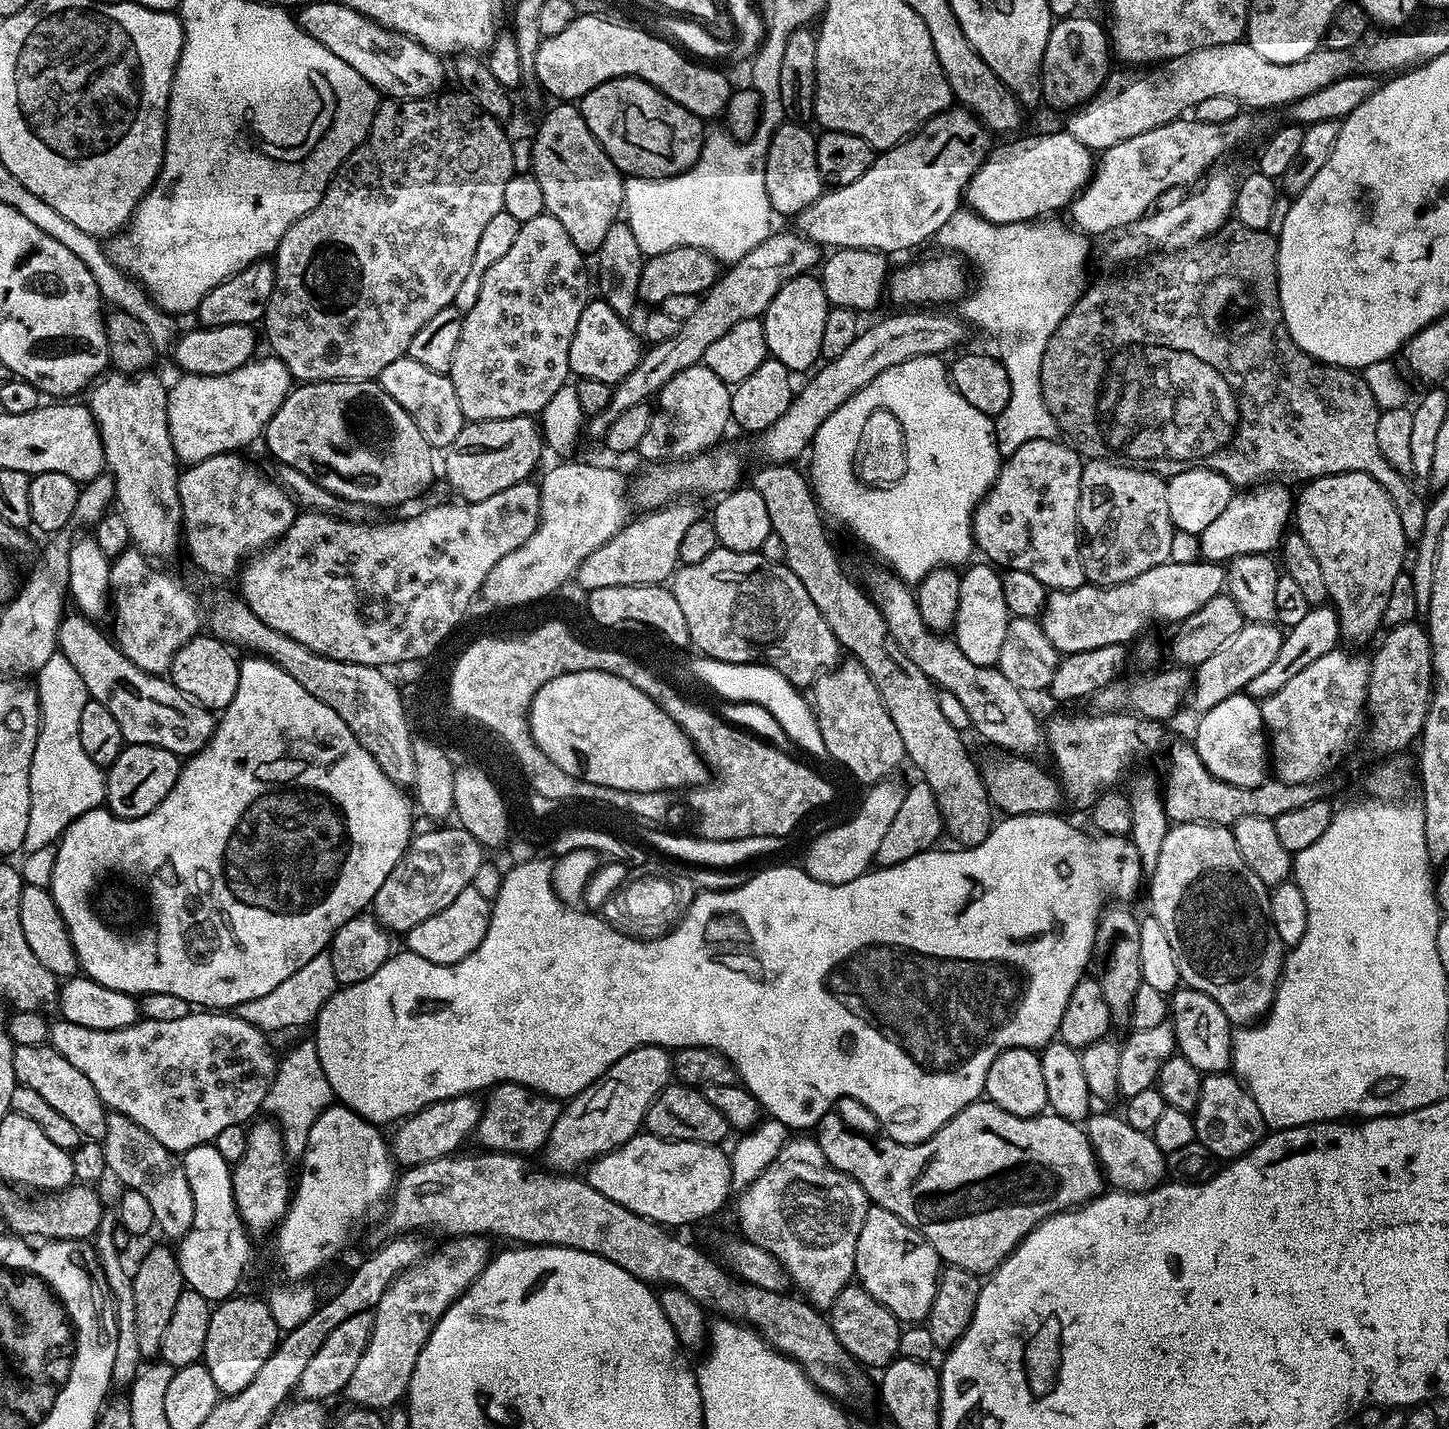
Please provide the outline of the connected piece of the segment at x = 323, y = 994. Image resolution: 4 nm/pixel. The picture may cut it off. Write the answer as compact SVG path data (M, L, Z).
M321 954L310 958L306 966L294 970L294 974L290 974L286 982L274 986L270 994L262 994L262 998L242 1002L234 1009L234 1012L246 1022L261 1028L265 1034L273 1034L272 1032L280 1032L283 1028L300 1028L303 1024L311 1025L322 1010L322 1006L337 990L334 966L327 954Z

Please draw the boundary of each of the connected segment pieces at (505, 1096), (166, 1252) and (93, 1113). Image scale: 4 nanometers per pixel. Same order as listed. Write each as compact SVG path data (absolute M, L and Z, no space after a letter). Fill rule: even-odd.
M501 1082L487 1096L488 1101L483 1101L480 1121L474 1133L475 1139L480 1139L479 1147L489 1152L539 1153L548 1143L554 1122L558 1122L561 1105L551 1096L543 1096L523 1084Z
M152 1248L140 1260L136 1272L131 1273L134 1290L134 1322L138 1330L138 1350L141 1357L159 1357L162 1350L162 1334L166 1334L166 1325L170 1323L170 1314L178 1306L178 1298L184 1291L184 1275L180 1269L177 1253L168 1248Z
M51 1043L42 1046L15 1046L14 1047L14 1074L17 1084L30 1086L36 1091L58 1114L62 1114L80 1132L81 1137L90 1140L103 1141L106 1134L106 1122L109 1109L104 1107L102 1098L98 1098L98 1090L81 1074L75 1066L70 1066L58 1050L54 1050Z

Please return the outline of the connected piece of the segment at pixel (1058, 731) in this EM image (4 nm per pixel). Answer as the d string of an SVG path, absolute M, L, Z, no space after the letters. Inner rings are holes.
M1106 712L1091 714L1092 716L1056 716L1046 724L1046 744L1052 747L1052 756L1056 759L1056 768L1062 779L1068 783L1068 792L1072 796L1095 797L1097 794L1112 790L1128 772L1128 767L1139 756L1152 756L1164 744L1163 723L1155 720L1144 720L1141 716L1123 714L1120 712Z

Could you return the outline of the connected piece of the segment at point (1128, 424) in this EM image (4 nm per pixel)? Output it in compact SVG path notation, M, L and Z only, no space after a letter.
M1229 222L1213 236L1191 244L1189 248L1161 255L1156 258L1160 260L1154 261L1149 268L1144 268L1133 276L1116 276L1113 280L1098 281L1093 288L1085 287L1080 301L1068 311L1066 318L1062 318L1062 322L1054 330L1042 359L1042 398L1055 421L1055 427L1064 431L1069 436L1065 437L1072 447L1088 460L1116 457L1128 462L1156 460L1150 464L1150 468L1157 474L1165 471L1160 460L1165 460L1168 464L1180 464L1176 466L1184 468L1209 468L1222 474L1240 490L1271 481L1273 478L1284 482L1307 482L1317 480L1320 476L1333 476L1343 472L1370 474L1370 478L1374 478L1374 482L1378 482L1378 486L1382 486L1386 494L1390 494L1390 502L1394 502L1394 510L1398 510L1398 518L1402 521L1405 538L1415 542L1424 533L1424 519L1428 510L1425 497L1420 497L1419 490L1411 484L1413 481L1405 473L1394 470L1394 466L1390 466L1390 462L1382 458L1382 450L1378 450L1378 418L1382 410L1374 402L1374 394L1370 394L1370 386L1366 386L1363 375L1350 368L1338 368L1335 364L1324 364L1321 360L1315 360L1302 351L1288 333L1280 309L1280 278L1276 274L1277 251L1278 240L1271 231L1254 230L1238 222Z

